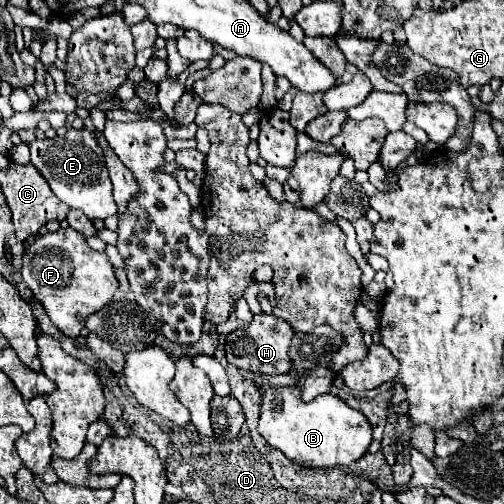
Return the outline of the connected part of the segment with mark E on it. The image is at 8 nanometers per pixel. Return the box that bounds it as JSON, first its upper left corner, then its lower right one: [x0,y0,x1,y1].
[31,120,117,220]

